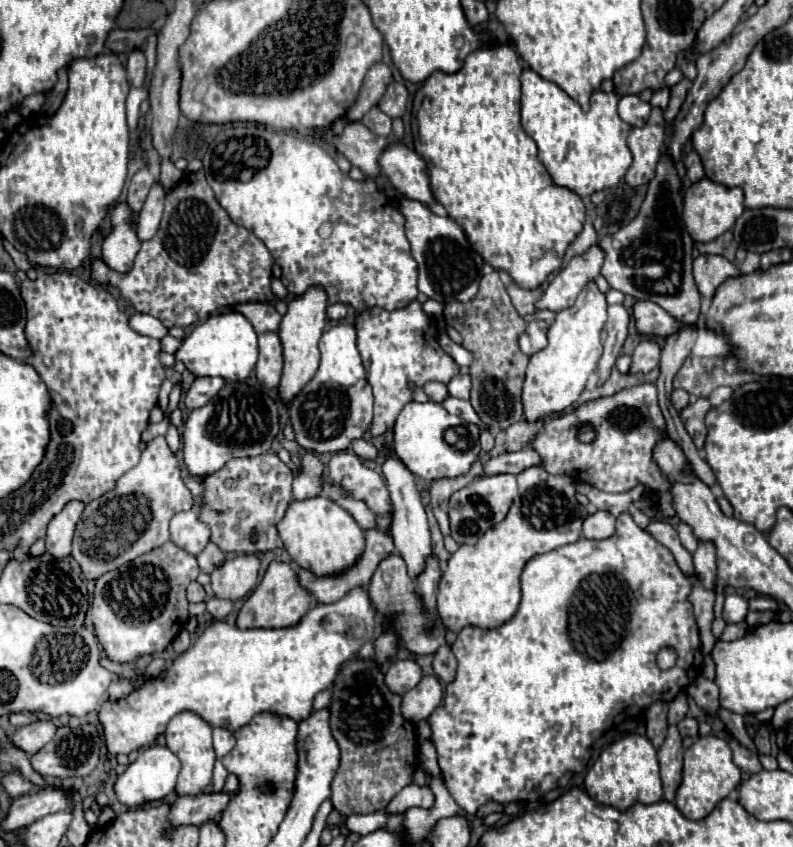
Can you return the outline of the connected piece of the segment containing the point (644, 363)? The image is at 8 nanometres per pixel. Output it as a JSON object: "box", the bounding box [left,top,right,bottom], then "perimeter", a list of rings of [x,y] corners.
{"box":[629,338,661,372],"perimeter":[[[643,338],[637,348],[635,348],[635,354],[633,354],[633,364],[631,364],[631,370],[629,372],[651,372],[653,368],[659,366],[659,360],[661,360],[661,348],[655,340],[651,338]]]}

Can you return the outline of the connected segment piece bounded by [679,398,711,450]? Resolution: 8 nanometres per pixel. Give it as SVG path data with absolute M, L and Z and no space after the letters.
M699 398L695 402L691 402L687 408L683 408L679 412L683 424L685 424L685 430L687 434L693 438L695 446L701 450L703 444L705 444L705 436L707 436L707 428L705 428L705 414L707 410L711 408L709 400L705 398Z

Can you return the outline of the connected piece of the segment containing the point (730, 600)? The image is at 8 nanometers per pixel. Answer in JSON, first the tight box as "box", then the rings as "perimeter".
{"box":[723,594,749,624],"perimeter":[[[729,594],[725,598],[725,610],[723,610],[723,618],[727,624],[737,624],[743,622],[745,616],[749,612],[749,602],[747,598],[739,596],[739,594]]]}

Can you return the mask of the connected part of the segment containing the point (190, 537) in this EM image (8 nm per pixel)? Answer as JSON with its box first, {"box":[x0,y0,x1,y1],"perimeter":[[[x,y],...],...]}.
{"box":[171,478,209,556],"perimeter":[[[185,478],[185,484],[193,492],[195,504],[187,512],[179,512],[171,518],[171,542],[179,544],[185,552],[191,552],[191,556],[199,556],[199,552],[209,542],[209,526],[203,524],[199,516],[199,496],[201,496],[201,480],[199,478]]]}

